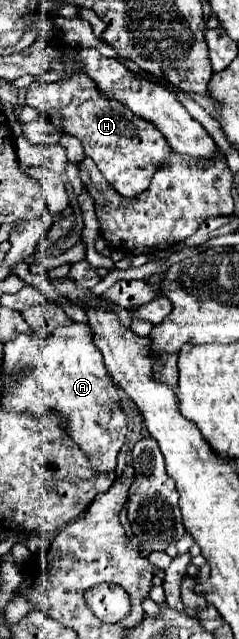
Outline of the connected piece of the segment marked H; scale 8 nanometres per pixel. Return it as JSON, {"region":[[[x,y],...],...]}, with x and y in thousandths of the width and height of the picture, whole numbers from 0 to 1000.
{"region":[[[301,117],[259,130],[126,136],[109,146],[109,164],[159,171],[234,202],[259,202],[259,208],[335,218],[360,246],[402,255],[444,283],[519,308],[594,302],[628,290],[653,258],[711,239],[686,211],[636,192],[586,186],[510,161],[435,155],[360,117]]]}

